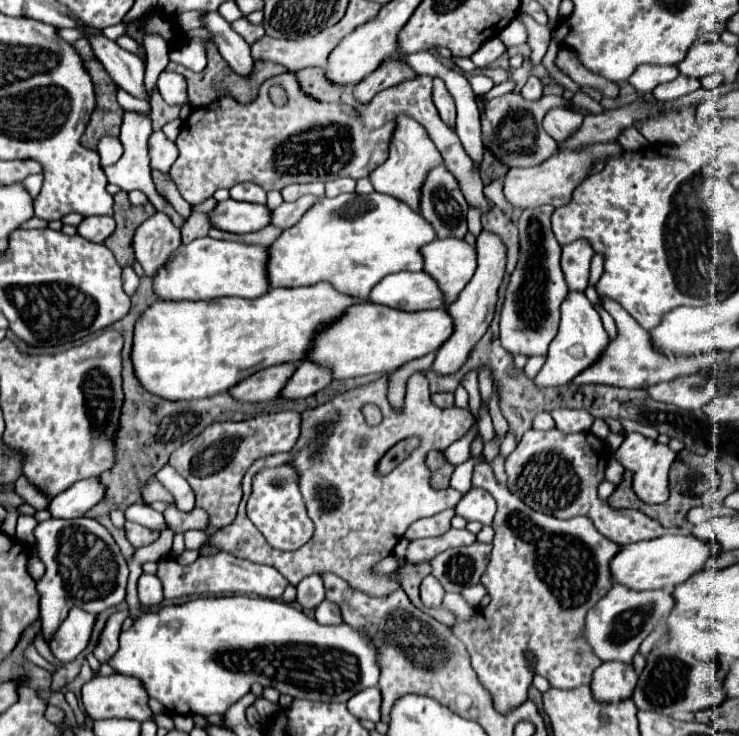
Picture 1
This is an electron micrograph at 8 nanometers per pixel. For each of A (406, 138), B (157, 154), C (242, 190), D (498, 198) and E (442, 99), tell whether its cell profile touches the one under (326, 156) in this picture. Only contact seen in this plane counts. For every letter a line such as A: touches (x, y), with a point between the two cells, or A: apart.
A: touches (392, 135)
B: touches (176, 157)
C: touches (250, 182)
D: touches (486, 197)
E: touches (440, 117)

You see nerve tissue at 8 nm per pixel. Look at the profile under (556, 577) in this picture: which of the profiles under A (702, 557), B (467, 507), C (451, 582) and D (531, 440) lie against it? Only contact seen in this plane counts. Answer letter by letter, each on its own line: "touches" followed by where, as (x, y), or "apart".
A: touches (609, 566)
B: touches (492, 498)
C: touches (488, 562)
D: touches (563, 518)

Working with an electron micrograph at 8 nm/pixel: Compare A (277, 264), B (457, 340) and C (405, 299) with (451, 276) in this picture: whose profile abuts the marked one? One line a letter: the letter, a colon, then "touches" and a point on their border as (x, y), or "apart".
A: touches (422, 253)
B: touches (469, 280)
C: touches (438, 285)

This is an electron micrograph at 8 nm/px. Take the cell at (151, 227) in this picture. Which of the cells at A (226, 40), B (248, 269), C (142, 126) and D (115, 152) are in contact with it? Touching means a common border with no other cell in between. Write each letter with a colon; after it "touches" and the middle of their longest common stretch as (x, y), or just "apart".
A: apart
B: touches (167, 261)
C: touches (170, 219)
D: apart

